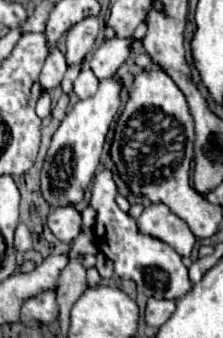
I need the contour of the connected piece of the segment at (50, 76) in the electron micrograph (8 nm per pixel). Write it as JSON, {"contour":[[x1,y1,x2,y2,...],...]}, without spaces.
{"contour":[[54,49,48,55,48,59,46,59,44,67,42,67,42,73,40,73,40,85,42,85,42,89,50,91,50,89,58,87,62,83,66,67,68,67,68,63,64,59,64,53,60,53,58,49]]}

